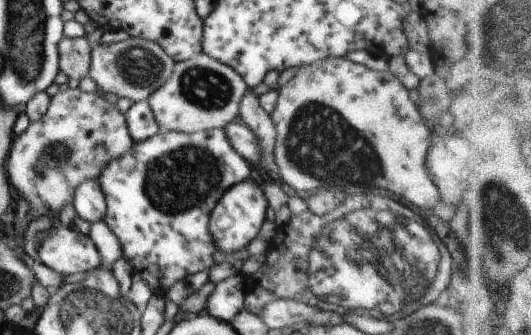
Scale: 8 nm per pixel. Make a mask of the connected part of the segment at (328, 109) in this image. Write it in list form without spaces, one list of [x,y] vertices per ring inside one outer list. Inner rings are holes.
[[[330,56],[308,65],[301,65],[301,67],[302,69],[299,68],[298,73],[286,85],[278,89],[277,104],[275,110],[271,113],[271,118],[277,131],[273,154],[278,165],[280,182],[288,183],[296,191],[314,191],[314,189],[334,187],[334,185],[336,185],[336,188],[343,189],[344,185],[350,185],[350,183],[352,185],[364,185],[364,187],[378,187],[378,189],[388,189],[394,195],[405,197],[406,201],[414,203],[418,209],[430,209],[430,207],[436,209],[436,205],[438,205],[438,211],[445,211],[445,209],[440,207],[442,201],[437,185],[433,182],[433,178],[430,177],[425,164],[428,148],[433,143],[434,137],[441,127],[430,124],[420,116],[417,105],[408,96],[409,89],[401,80],[390,71],[372,70],[363,64],[357,64],[347,58],[338,56]]]

